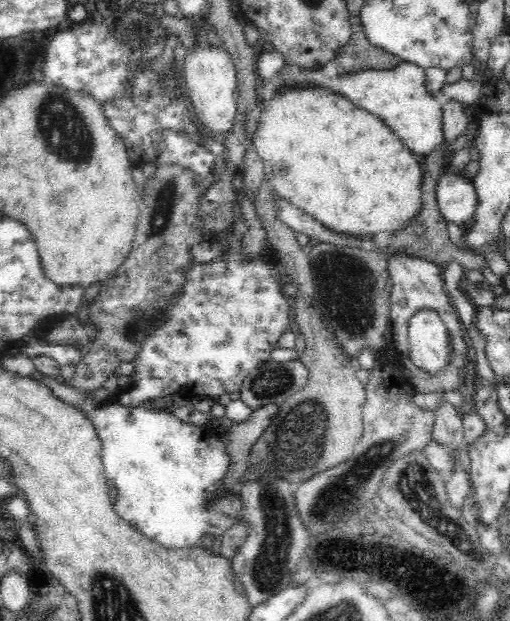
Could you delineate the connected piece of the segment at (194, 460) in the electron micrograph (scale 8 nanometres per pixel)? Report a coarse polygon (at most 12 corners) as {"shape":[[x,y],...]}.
{"shape":[[85,400],[120,517],[165,546],[239,523],[230,458],[169,408]]}

